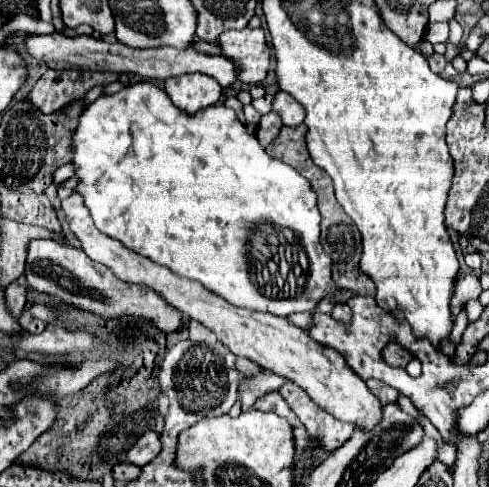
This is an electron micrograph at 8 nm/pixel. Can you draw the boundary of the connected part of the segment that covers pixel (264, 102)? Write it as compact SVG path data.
M266 94L266 96L258 98L258 100L252 100L252 106L254 106L260 114L266 114L266 112L272 110L272 102L274 102L274 94Z

